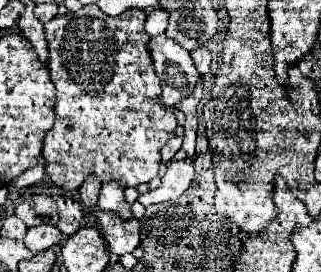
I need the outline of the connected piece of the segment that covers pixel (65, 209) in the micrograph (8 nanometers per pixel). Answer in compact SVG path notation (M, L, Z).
M53 196L53 200L55 200L57 212L59 212L57 228L67 236L75 234L83 224L83 208L81 208L81 204L67 198L67 196Z

